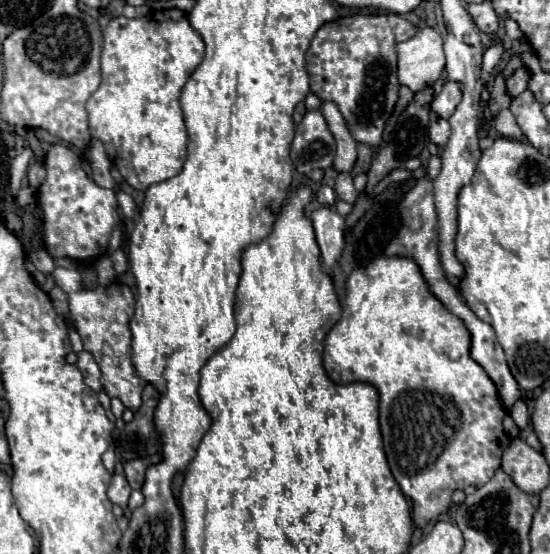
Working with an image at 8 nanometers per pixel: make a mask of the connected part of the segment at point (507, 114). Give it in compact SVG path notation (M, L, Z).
M508 108L498 112L498 116L494 118L494 128L496 128L496 132L502 134L504 138L512 138L512 140L520 140L520 138L522 138L520 126L518 126L516 118L512 116L512 112L510 112Z

